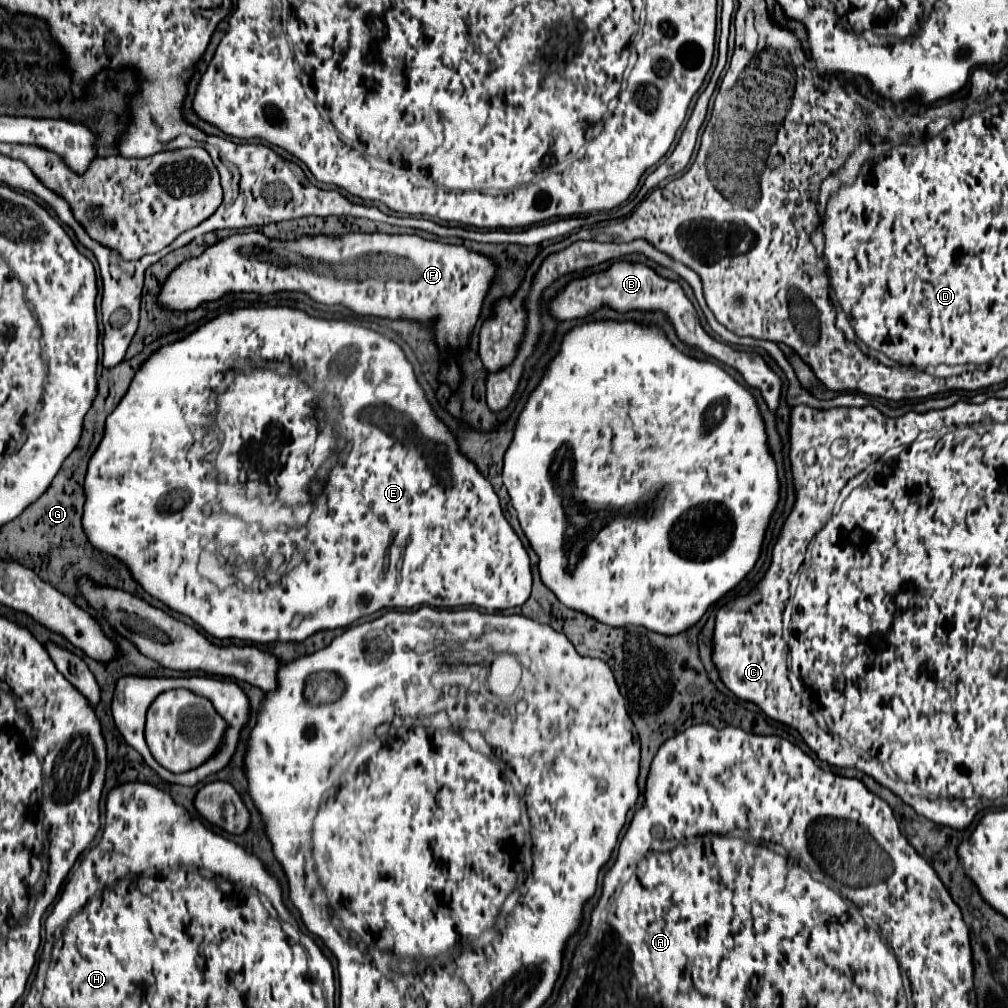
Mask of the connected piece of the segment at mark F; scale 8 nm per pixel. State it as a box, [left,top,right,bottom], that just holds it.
[160,232,496,352]

